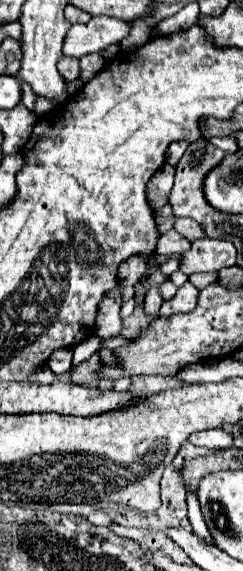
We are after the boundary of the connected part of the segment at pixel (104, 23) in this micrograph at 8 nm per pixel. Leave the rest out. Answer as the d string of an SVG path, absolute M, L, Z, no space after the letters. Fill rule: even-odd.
M107 16L91 18L87 24L73 24L63 42L63 56L81 58L89 52L101 52L109 44L121 42L129 28L129 22Z

